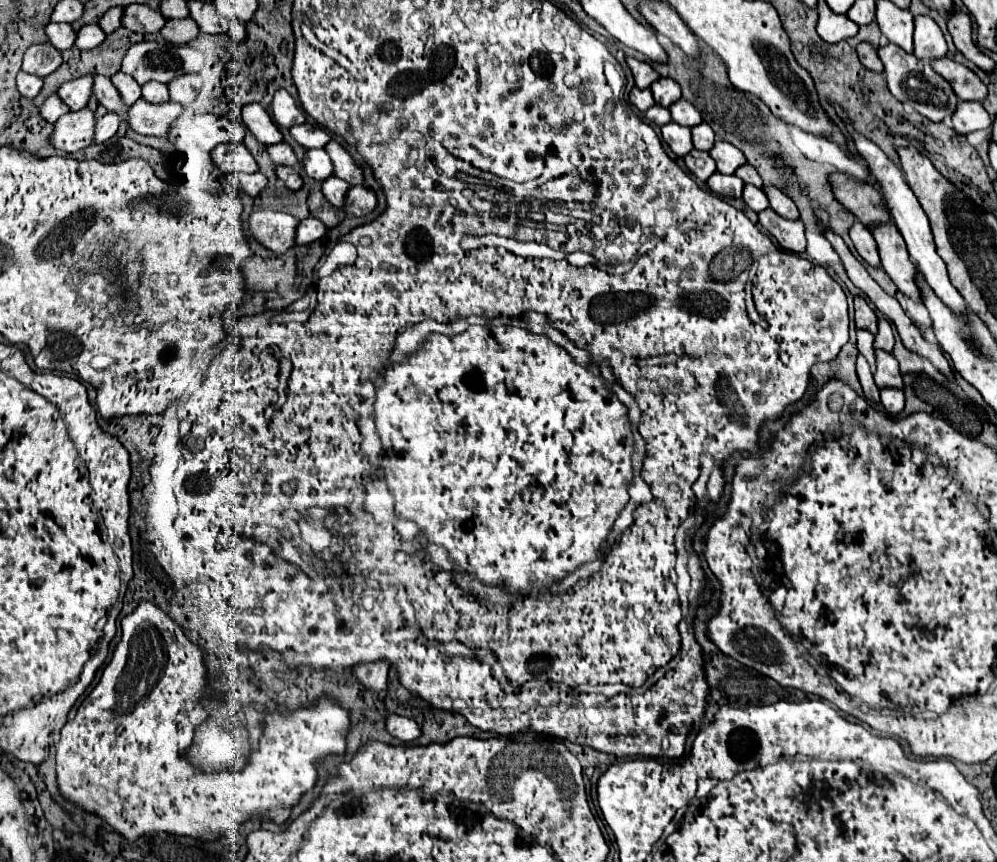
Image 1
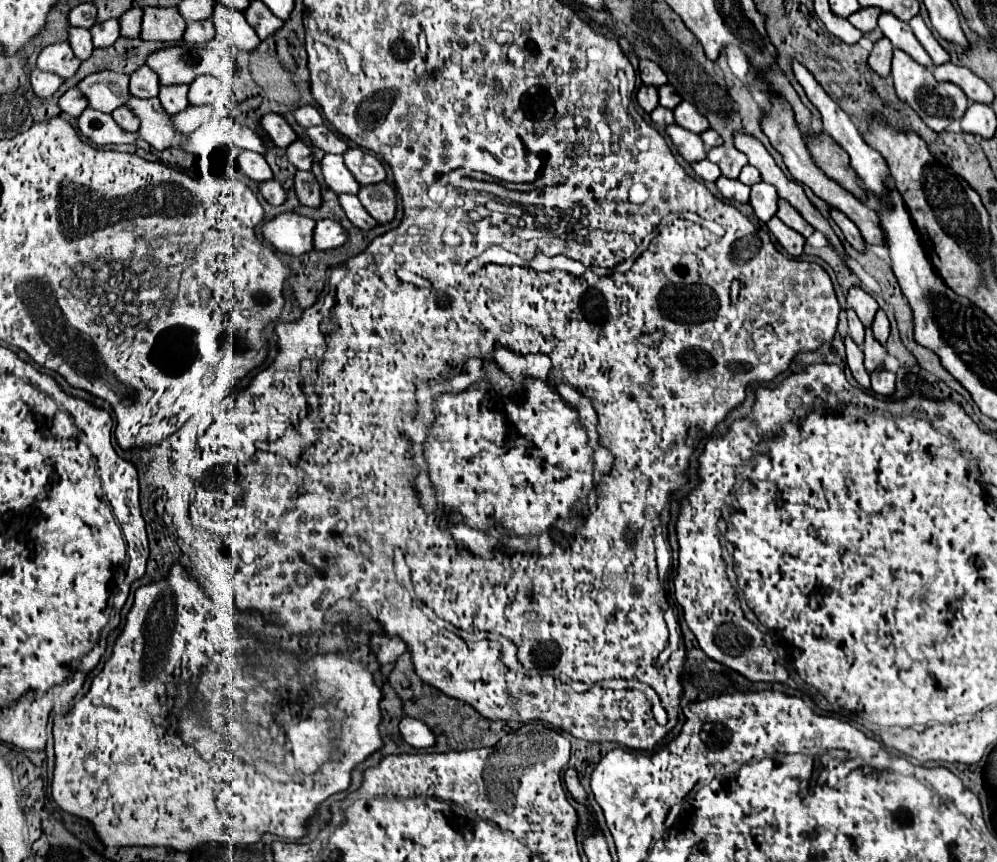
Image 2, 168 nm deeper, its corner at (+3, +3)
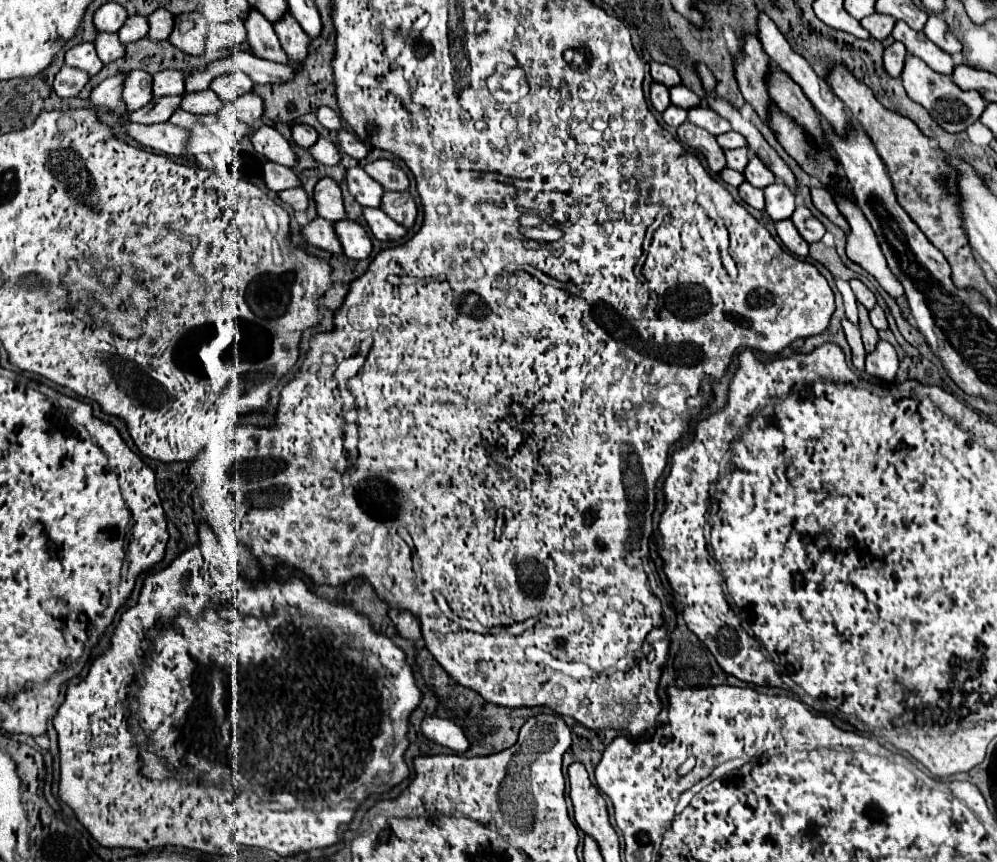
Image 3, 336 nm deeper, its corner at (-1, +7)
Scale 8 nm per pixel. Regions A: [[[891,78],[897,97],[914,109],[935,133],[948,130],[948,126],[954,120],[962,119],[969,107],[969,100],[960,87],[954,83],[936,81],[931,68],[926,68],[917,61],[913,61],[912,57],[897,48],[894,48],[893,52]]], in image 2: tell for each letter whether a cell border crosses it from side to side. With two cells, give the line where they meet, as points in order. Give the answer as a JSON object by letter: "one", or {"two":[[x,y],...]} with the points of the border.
{"A":"one"}

